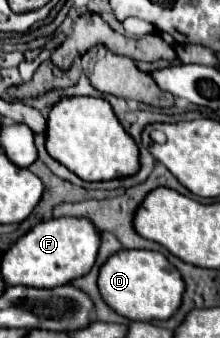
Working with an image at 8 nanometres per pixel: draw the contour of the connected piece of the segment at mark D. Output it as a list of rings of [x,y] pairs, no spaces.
[[[119,250],[99,268],[97,286],[103,302],[127,320],[167,320],[181,304],[185,284],[181,274],[167,262],[161,252],[151,250]]]

